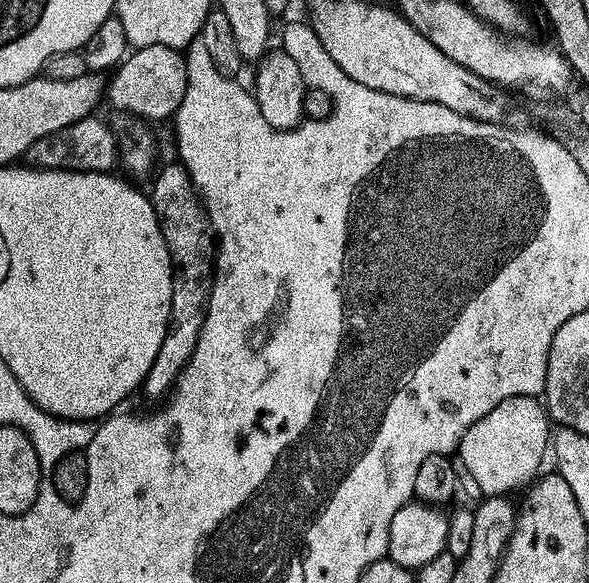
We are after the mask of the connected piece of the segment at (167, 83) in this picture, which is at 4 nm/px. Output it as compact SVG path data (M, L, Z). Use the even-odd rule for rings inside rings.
M145 45L134 48L126 59L113 69L108 80L108 104L143 121L166 120L177 113L186 94L186 57L179 49L166 45Z

